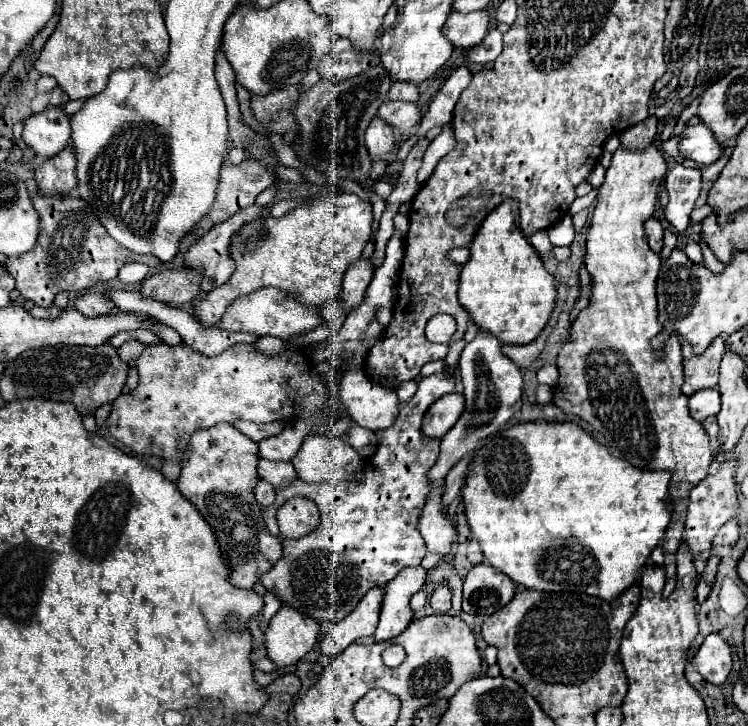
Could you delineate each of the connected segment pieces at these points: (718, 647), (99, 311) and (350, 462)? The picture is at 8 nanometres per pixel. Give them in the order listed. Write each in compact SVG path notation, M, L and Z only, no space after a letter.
M710 634L692 658L690 666L702 674L706 682L722 684L732 670L730 644L720 634Z
M86 292L86 294L82 294L82 296L76 300L74 308L76 308L78 312L82 312L84 316L104 316L104 314L112 314L116 306L114 306L114 302L112 302L106 294L102 294L102 292Z
M308 436L300 446L298 454L292 458L296 474L300 480L308 484L340 484L340 482L360 482L364 460L360 454L346 444L342 438L328 438L328 436Z

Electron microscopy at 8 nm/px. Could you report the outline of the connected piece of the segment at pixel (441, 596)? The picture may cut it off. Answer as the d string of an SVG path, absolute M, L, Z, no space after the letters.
M446 584L440 586L440 588L432 594L432 598L430 598L430 606L432 606L432 610L434 610L436 614L446 614L446 612L450 610L450 598L452 598L450 588L448 588Z

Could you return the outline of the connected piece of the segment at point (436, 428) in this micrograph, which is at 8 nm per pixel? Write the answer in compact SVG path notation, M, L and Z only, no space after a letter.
M460 394L442 396L424 414L422 434L428 438L442 438L444 432L448 432L448 428L452 428L452 424L456 424L462 410L464 410L464 396L460 396Z

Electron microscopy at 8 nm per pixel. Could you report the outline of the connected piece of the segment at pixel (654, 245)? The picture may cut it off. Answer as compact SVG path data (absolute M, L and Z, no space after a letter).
M650 218L650 220L646 220L644 230L646 230L646 236L650 238L650 248L652 248L652 252L660 254L662 244L664 244L664 242L662 242L662 240L664 240L664 228L662 228L662 224L660 224L656 218Z

